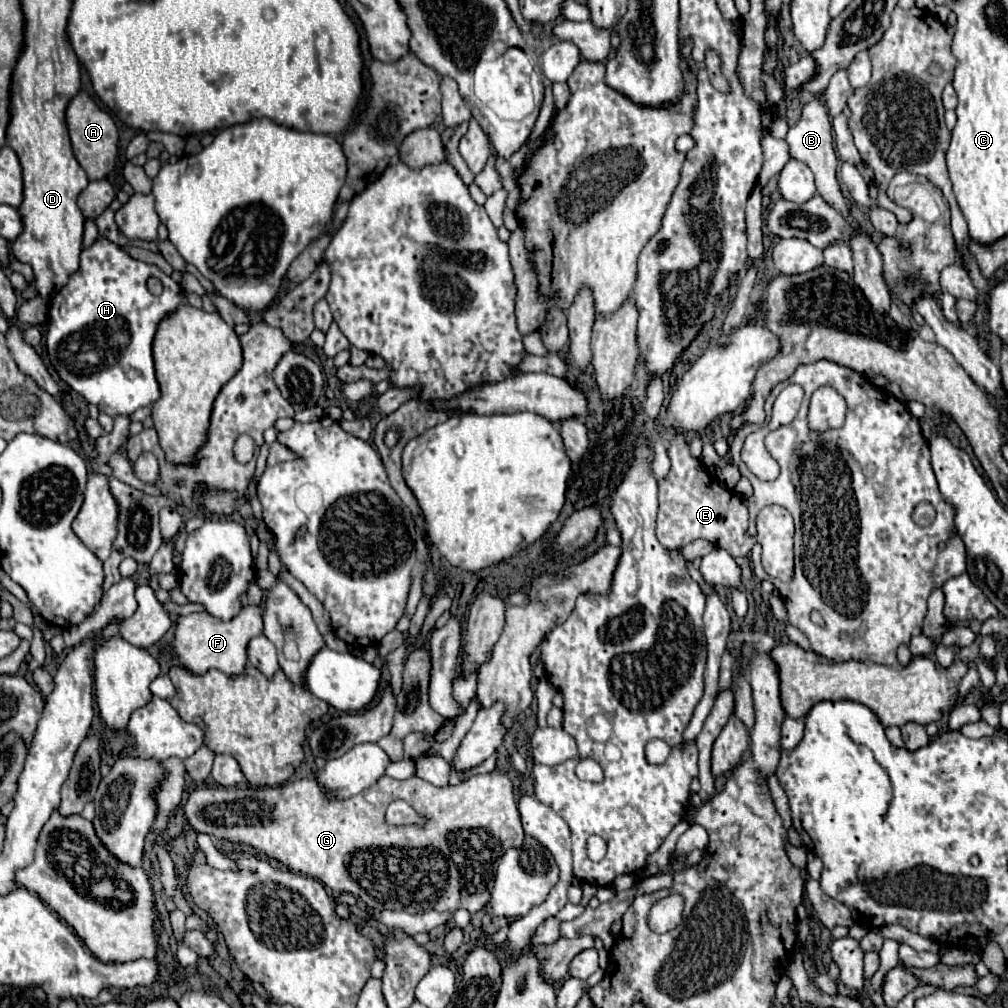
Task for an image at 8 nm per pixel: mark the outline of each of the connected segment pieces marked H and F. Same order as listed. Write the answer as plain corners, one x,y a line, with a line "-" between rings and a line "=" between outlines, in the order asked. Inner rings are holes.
96,239
90,247
86,247
80,255
80,269
70,277
68,285
64,285
58,297
50,301
48,327
46,327
46,349
50,363
62,381
66,381
74,391
84,395
88,403
98,405
100,411
116,417
130,415
140,407
152,405
160,399
160,385
154,373
154,357
152,343
158,331
158,325
170,317
182,303
186,301
186,293
172,277
162,273
156,265
132,259
120,245
110,239
-
156,277
164,285
160,297
154,297
148,291
148,279
=
258,605
244,607
230,621
222,621
218,617
212,617
206,611
192,613
186,617
178,617
172,649
178,655
180,663
194,673
206,673
208,669
218,669
226,675
238,675
246,667
248,641
260,633
262,633
262,607
258,607

